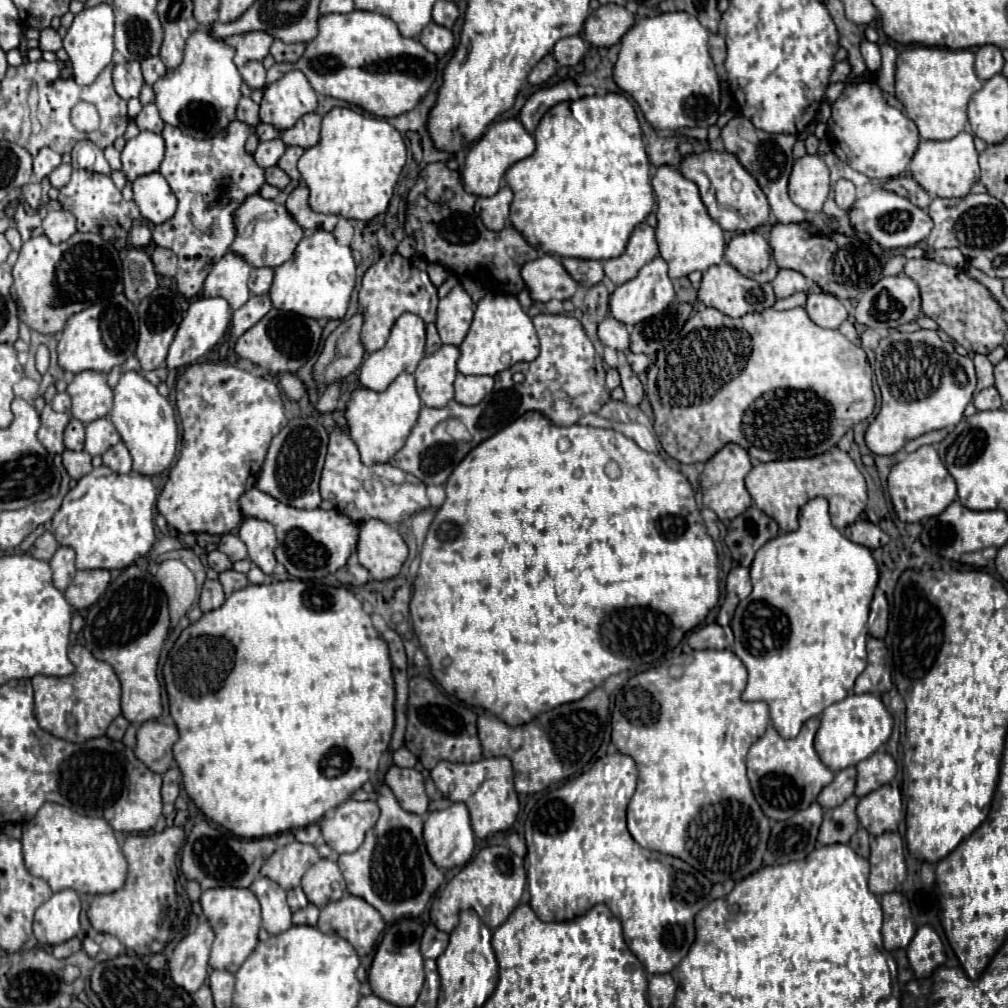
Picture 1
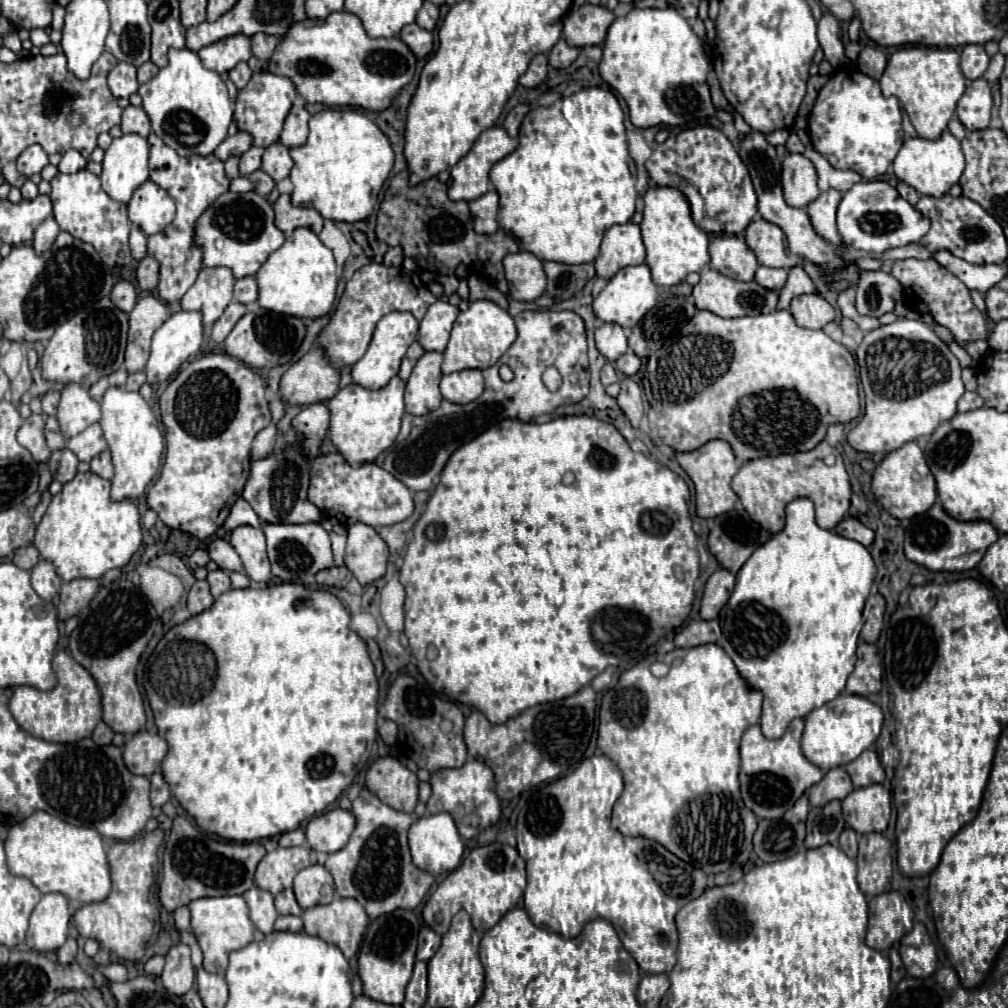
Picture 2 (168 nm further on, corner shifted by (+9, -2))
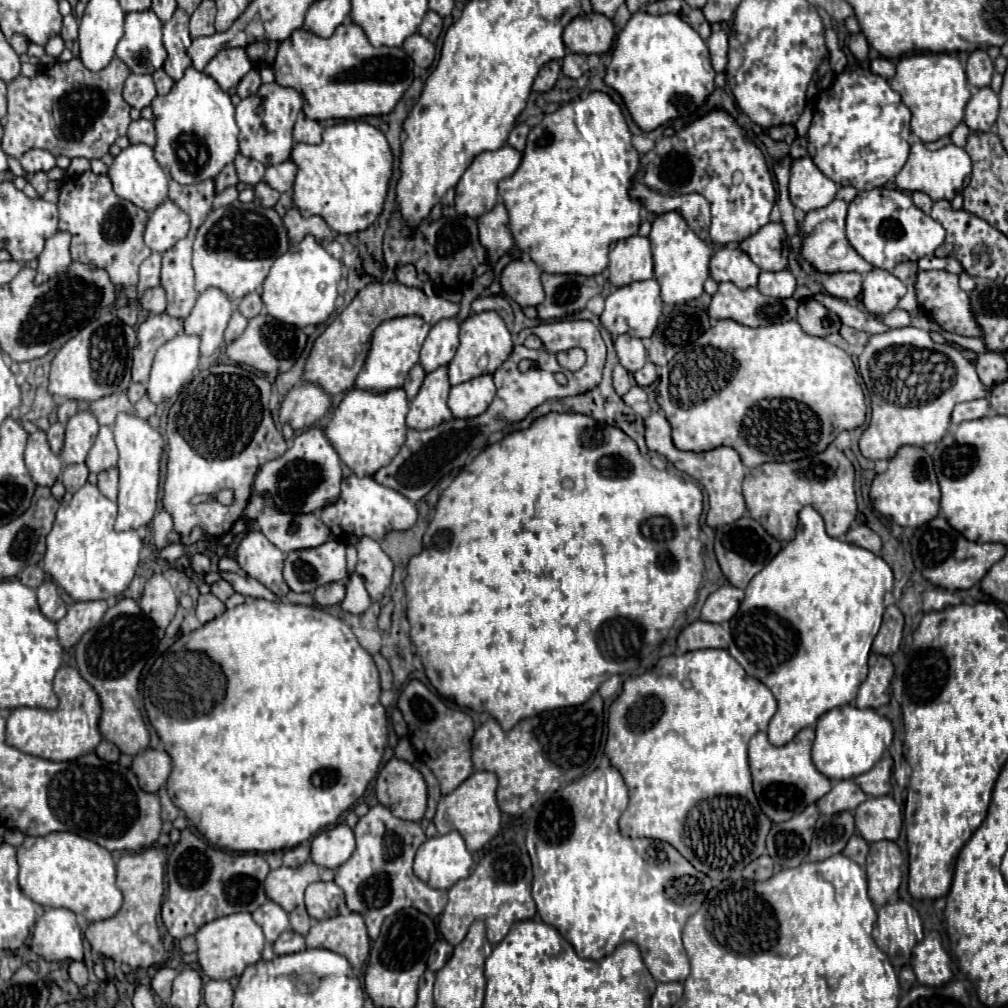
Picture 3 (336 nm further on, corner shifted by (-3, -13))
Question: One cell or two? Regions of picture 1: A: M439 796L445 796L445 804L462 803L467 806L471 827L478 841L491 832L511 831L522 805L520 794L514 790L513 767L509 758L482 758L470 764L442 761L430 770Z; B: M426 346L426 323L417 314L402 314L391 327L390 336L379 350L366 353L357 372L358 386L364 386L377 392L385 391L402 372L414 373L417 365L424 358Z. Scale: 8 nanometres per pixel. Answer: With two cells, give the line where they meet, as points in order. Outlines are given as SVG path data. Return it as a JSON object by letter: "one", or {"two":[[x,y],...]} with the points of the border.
{"A":"one","B":"one"}

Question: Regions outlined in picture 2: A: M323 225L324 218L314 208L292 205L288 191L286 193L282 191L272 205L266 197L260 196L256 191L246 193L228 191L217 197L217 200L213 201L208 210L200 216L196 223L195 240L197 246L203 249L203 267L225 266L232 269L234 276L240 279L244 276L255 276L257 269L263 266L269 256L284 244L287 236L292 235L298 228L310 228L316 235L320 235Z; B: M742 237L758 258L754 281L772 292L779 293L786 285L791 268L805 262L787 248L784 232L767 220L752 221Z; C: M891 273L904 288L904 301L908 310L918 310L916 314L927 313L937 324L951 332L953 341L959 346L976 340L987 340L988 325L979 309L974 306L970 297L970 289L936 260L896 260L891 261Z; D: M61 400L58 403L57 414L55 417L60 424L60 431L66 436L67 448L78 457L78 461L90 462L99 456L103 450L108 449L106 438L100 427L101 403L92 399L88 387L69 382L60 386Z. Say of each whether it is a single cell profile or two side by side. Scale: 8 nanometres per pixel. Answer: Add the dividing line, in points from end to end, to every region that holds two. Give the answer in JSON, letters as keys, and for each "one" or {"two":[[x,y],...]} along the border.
{"A":{"two":[[272,204],[274,223],[286,236]]},"B":{"two":[[759,265],[781,267],[788,271]]},"C":"one","D":{"two":[[98,423],[95,422],[88,425],[76,435],[67,439]]}}

